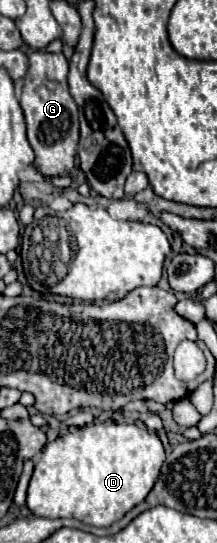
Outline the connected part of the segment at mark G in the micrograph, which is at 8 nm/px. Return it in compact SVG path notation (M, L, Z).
M44 50L28 54L30 68L20 86L20 106L28 126L28 142L36 152L34 166L44 176L62 176L74 168L78 144L78 106L68 92L68 60Z

